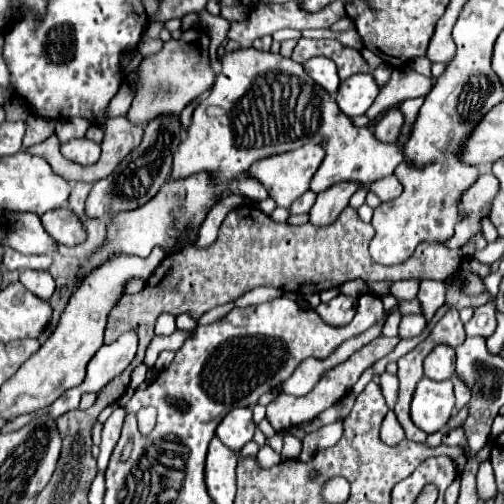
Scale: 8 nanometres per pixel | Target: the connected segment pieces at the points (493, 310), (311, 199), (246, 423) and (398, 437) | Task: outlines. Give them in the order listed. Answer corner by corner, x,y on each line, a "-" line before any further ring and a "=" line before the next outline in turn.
493,301
475,309
469,323
465,323
465,331
469,337
491,337
497,327
497,307
=
307,191
307,193
303,193
293,205
291,205
291,215
299,215
299,213
309,213
309,209
311,209
311,205
315,203
315,193
313,191
=
251,409
229,411
217,427
217,437
233,451
239,451
245,443
253,439
255,423
251,419
=
389,411
387,417
383,419
381,439
383,439
383,443
387,443
387,445
397,445
397,443
401,443
401,441
405,439
405,433
403,433
403,429
399,427
399,421
397,421
397,417
395,417
393,411

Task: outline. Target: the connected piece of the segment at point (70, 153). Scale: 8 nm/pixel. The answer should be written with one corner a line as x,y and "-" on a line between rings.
73,139
61,145
61,153
79,165
93,165
99,159
101,147
89,139

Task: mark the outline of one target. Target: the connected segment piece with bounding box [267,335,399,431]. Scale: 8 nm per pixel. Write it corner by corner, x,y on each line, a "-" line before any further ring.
379,335
379,339
373,339
371,343
363,345
355,355
351,355
351,359
339,363
339,367
333,367
331,371
327,371
327,375
323,375
323,379
319,379
319,383
307,393
307,395
301,395
301,397
293,397
293,395
285,395
285,393
279,393
269,405
267,405
267,419
269,423
273,425
275,431
281,431
281,429
291,429
291,427
297,427
301,423
309,423
311,419
315,419
319,413
323,413
327,407
335,405
339,399
343,399
345,395
351,393
351,387
357,383
357,379
361,377
361,373
371,367
375,361
379,361
381,357
385,357
387,353
391,353
395,349
395,345
399,343
399,337
385,337
385,335

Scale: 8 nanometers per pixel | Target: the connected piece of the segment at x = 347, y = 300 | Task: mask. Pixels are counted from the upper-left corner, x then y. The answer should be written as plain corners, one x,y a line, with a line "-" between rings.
337,295
329,303
319,303
315,313
329,325
347,325
355,315
357,299
347,295

